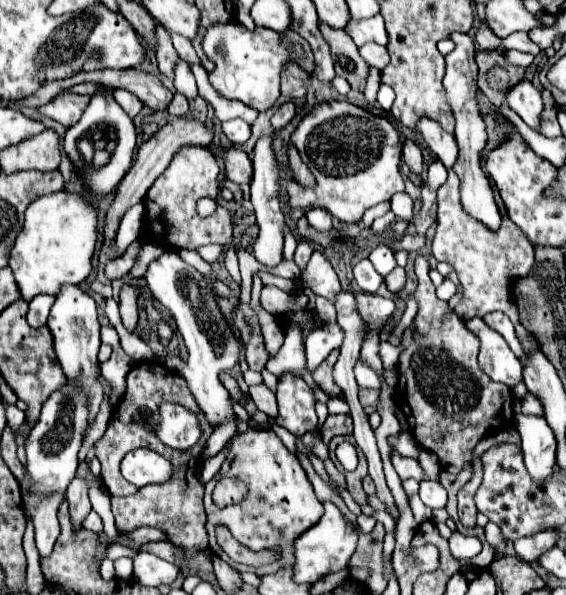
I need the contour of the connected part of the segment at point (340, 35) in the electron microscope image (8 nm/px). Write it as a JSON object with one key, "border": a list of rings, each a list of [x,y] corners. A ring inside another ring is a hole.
{"border":[[[320,23],[324,39],[330,43],[334,65],[336,65],[336,75],[344,77],[352,87],[364,87],[368,79],[370,65],[360,57],[358,47],[350,39],[350,35],[342,29],[332,29],[324,23]]]}

